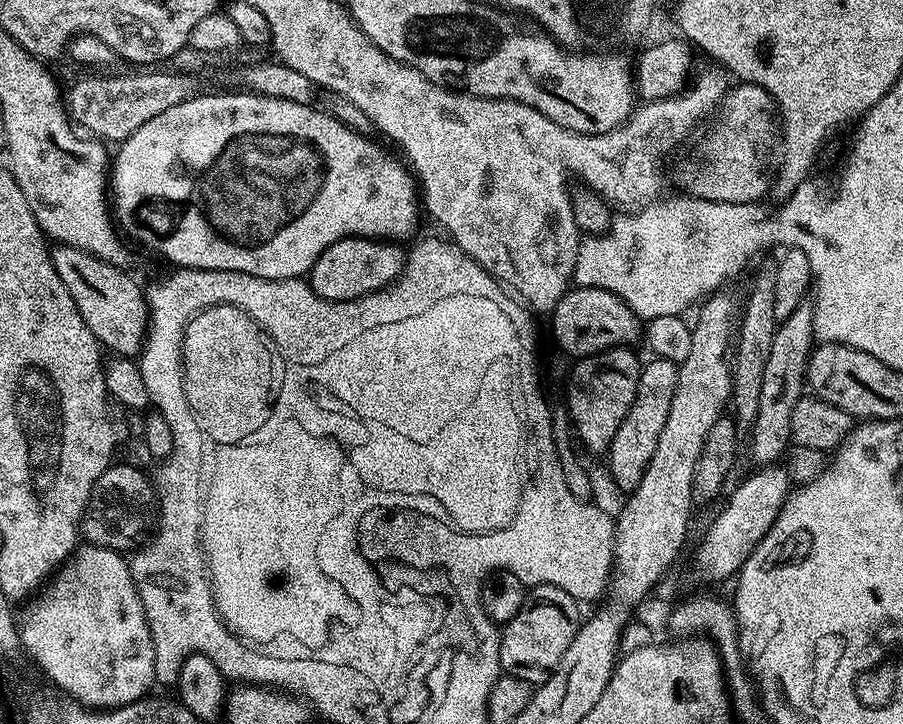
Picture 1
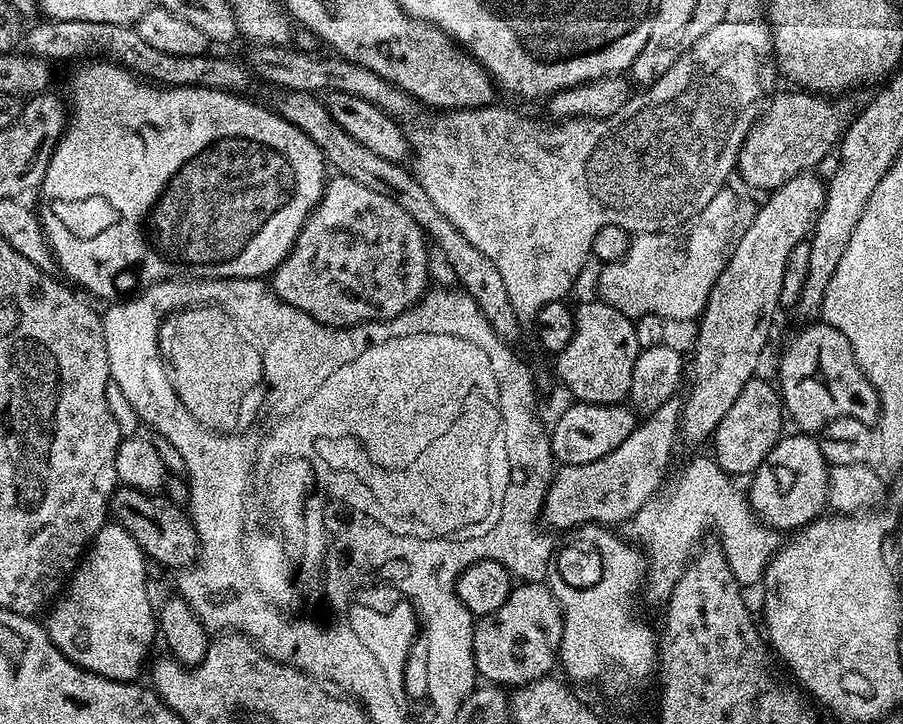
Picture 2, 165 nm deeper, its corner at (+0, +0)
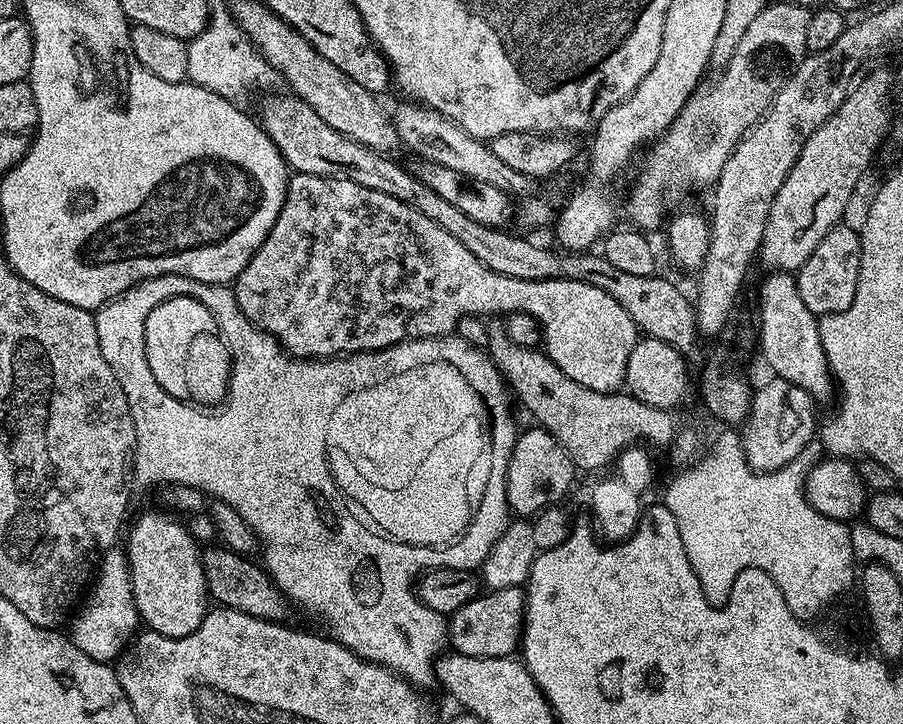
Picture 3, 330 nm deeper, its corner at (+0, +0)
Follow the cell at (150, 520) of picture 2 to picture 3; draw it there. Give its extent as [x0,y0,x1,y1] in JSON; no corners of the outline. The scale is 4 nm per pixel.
[202,546,290,622]

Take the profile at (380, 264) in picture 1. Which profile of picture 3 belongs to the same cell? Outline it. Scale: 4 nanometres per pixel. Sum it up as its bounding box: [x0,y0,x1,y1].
[234,172,638,392]

